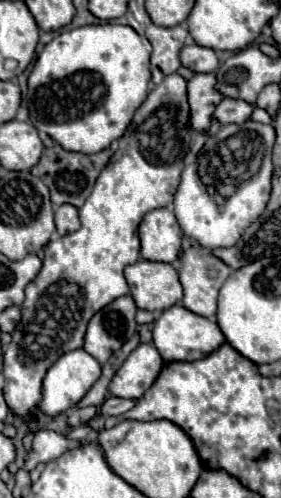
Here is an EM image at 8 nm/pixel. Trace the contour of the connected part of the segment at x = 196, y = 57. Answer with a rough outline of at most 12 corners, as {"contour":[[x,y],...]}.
{"contour":[[198,44],[180,50],[182,66],[194,72],[214,72],[218,58]]}

